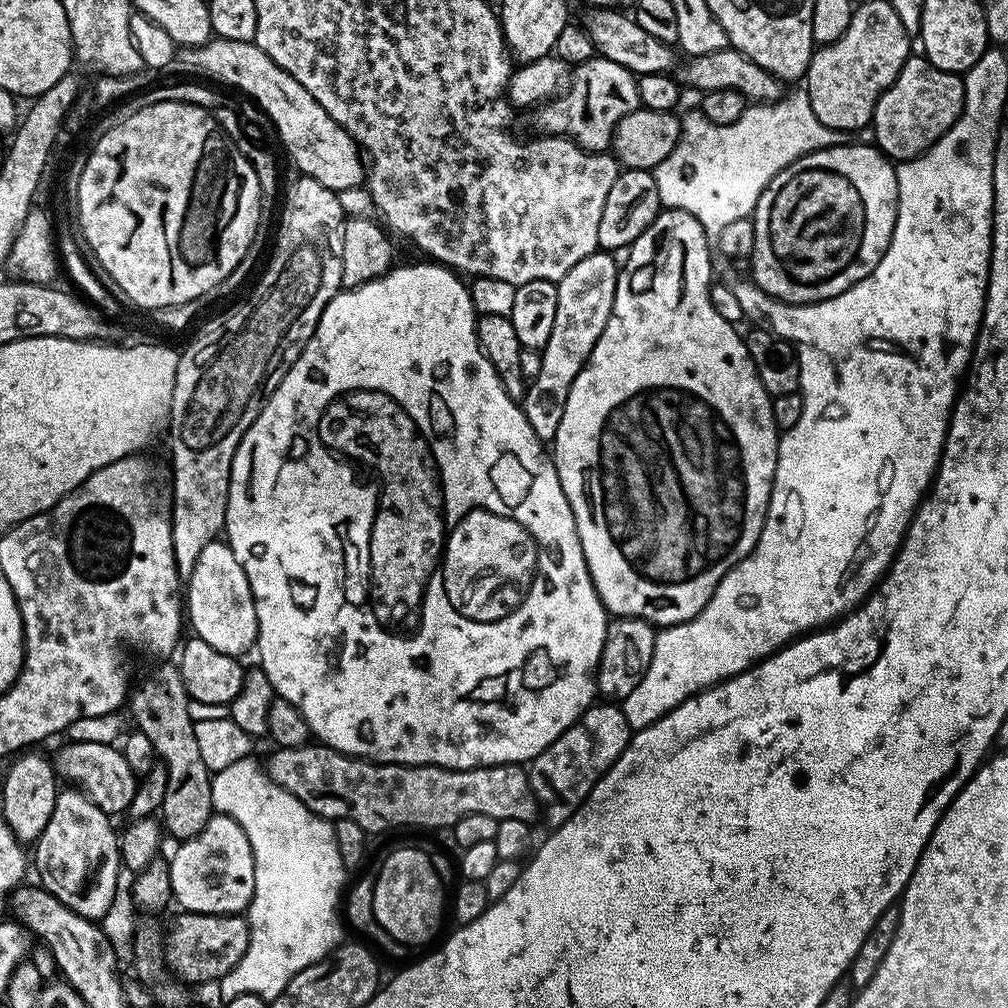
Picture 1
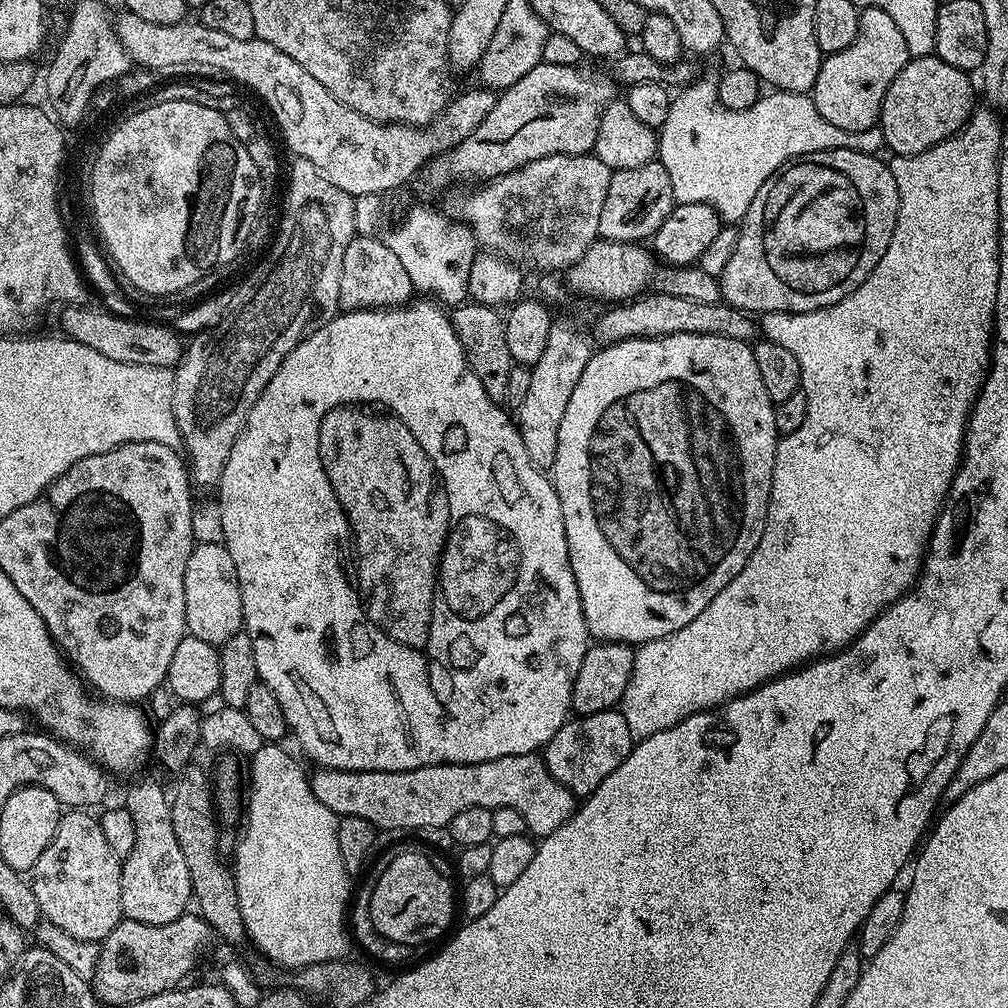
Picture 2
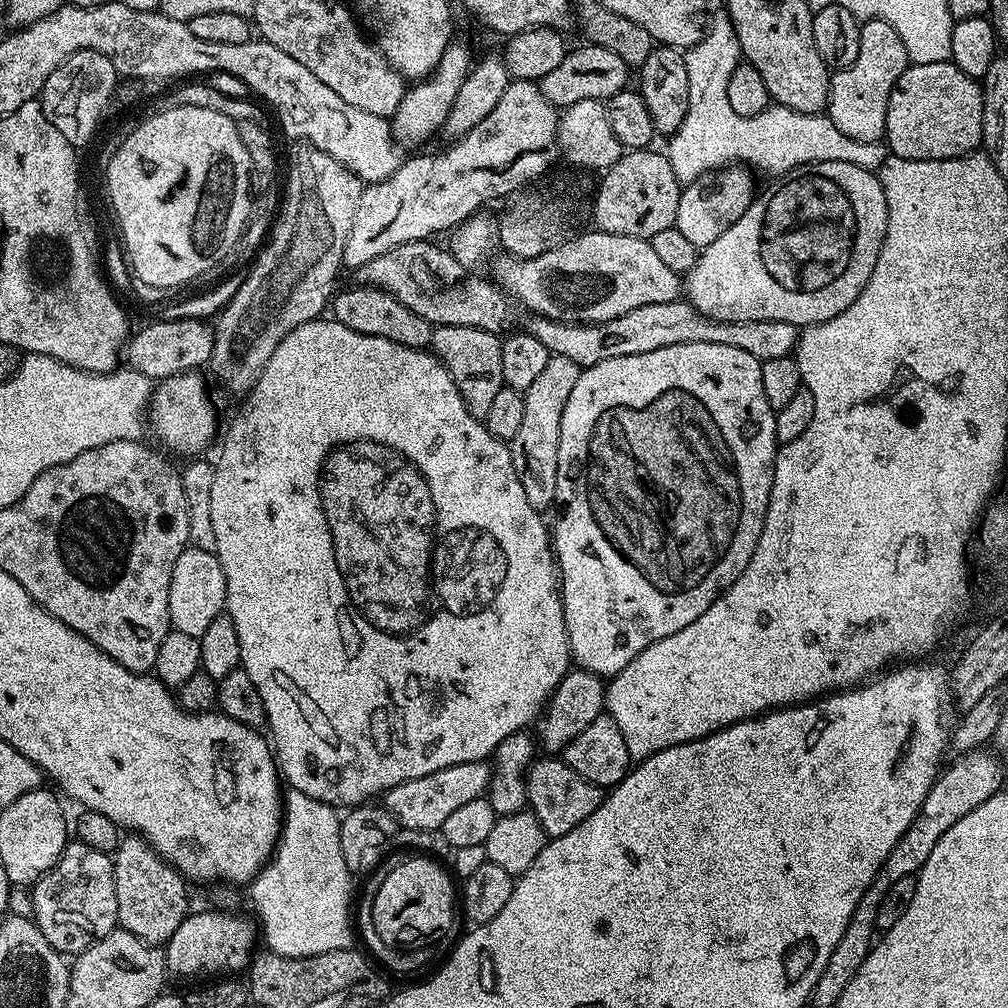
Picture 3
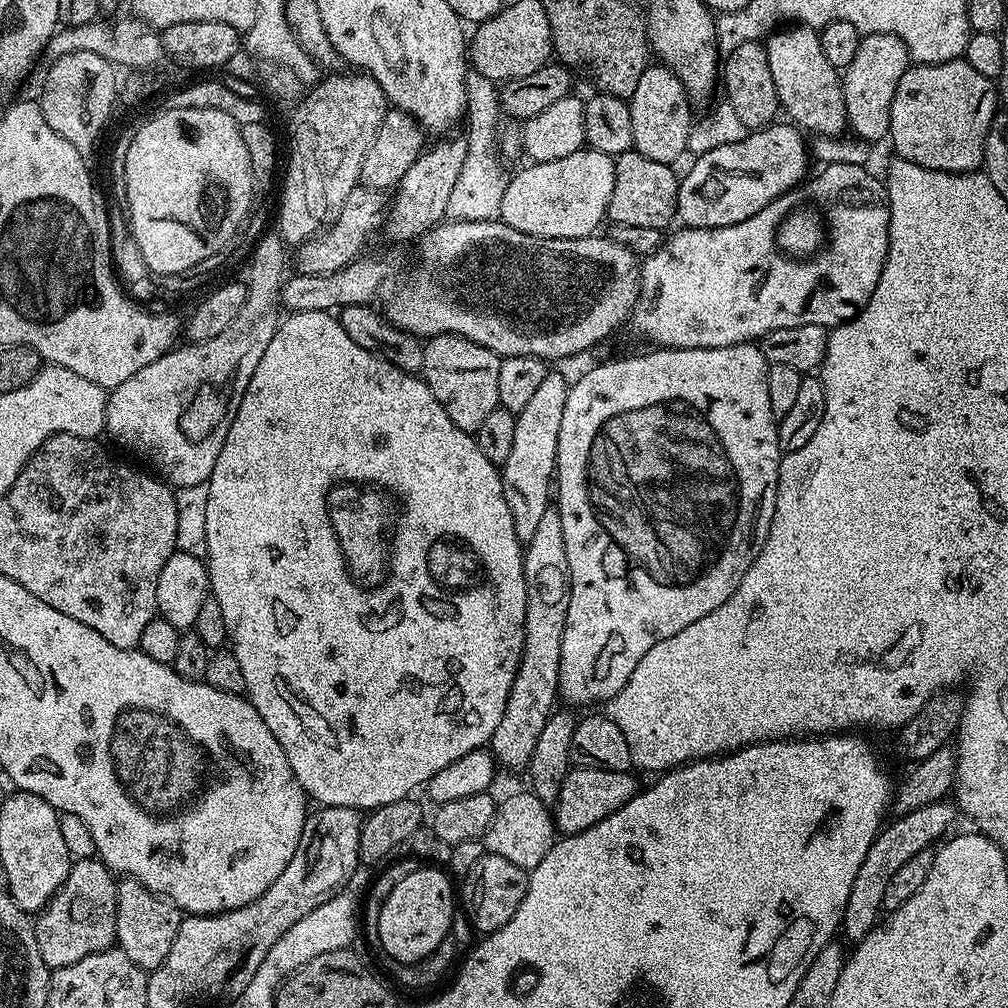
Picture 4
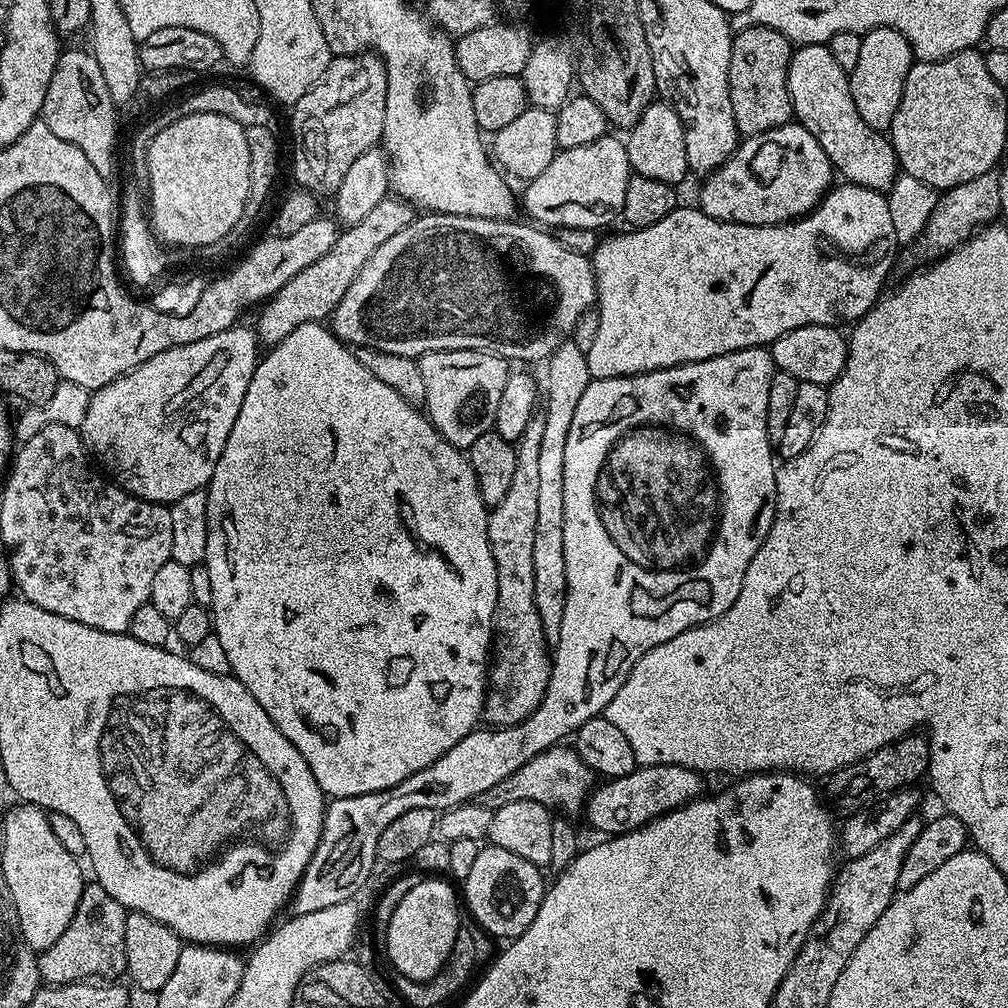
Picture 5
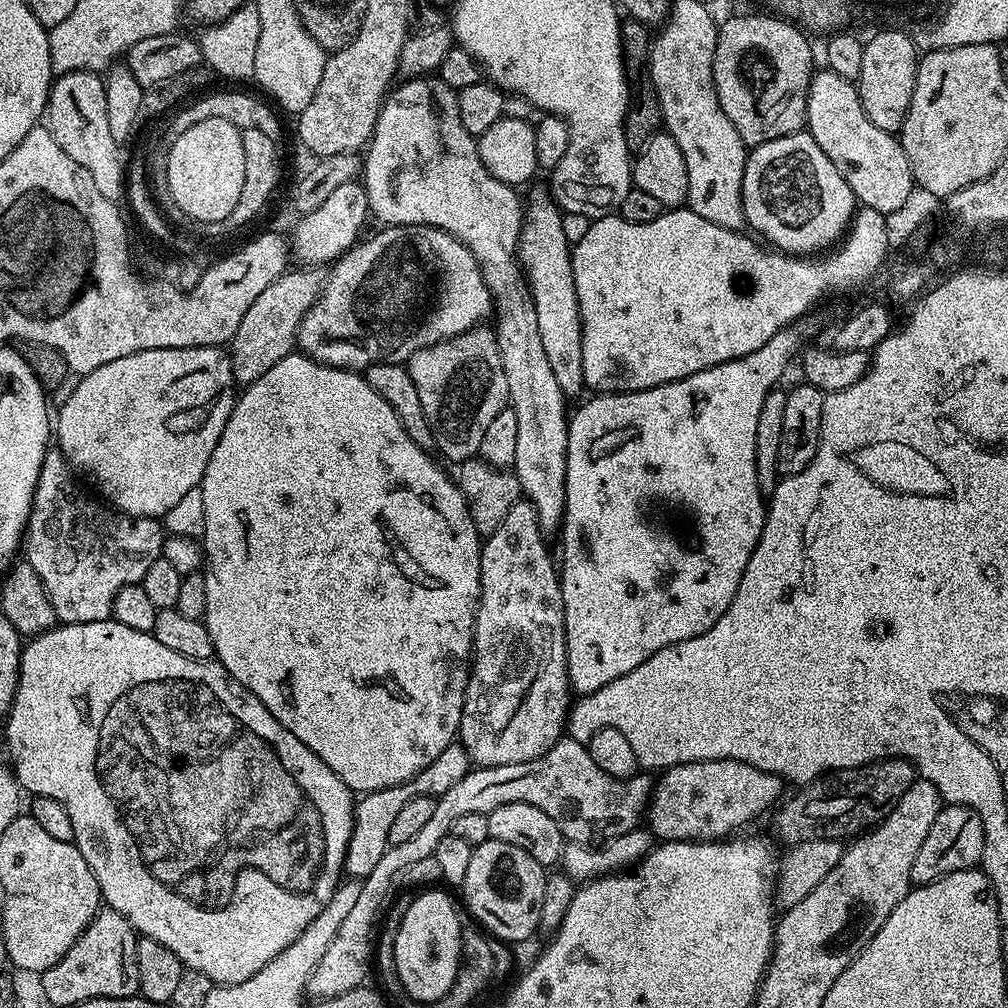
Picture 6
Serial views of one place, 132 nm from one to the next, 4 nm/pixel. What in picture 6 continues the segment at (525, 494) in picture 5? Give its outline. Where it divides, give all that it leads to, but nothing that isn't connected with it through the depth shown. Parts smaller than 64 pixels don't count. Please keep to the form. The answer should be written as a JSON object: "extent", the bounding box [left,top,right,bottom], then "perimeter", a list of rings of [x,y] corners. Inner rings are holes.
{"extent":[458,498,570,768],"perimeter":[[[521,498],[506,514],[502,526],[494,530],[483,541],[480,550],[480,601],[476,611],[476,621],[472,631],[472,659],[468,673],[468,685],[462,702],[462,718],[460,719],[460,731],[458,733],[459,743],[464,745],[468,752],[469,761],[473,765],[489,768],[490,766],[510,766],[514,762],[530,762],[546,750],[550,750],[561,739],[566,728],[566,713],[570,708],[570,685],[568,682],[568,659],[566,658],[566,634],[564,633],[564,603],[562,602],[562,590],[560,589],[560,577],[558,568],[552,565],[548,557],[548,548],[544,545],[545,533],[540,530],[538,514],[534,506],[527,500]]]}

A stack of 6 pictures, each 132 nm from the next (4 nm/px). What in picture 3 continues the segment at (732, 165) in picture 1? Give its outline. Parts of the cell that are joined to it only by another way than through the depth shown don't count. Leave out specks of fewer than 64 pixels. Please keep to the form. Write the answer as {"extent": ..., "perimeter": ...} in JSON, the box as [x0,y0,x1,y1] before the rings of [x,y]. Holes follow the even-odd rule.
{"extent":[666,14,830,185],"perimeter":[[[727,14],[713,15],[703,40],[684,52],[690,78],[688,109],[686,118],[682,118],[682,126],[678,126],[666,147],[668,161],[670,166],[674,166],[674,174],[681,185],[737,162],[753,169],[761,168],[764,172],[783,174],[792,168],[801,168],[803,164],[817,164],[830,158],[830,121],[827,115],[802,114],[798,110],[779,106],[770,106],[753,116],[734,114],[730,98],[726,98],[726,82],[730,82],[730,74],[741,60],[740,44],[736,41],[736,31]]]}

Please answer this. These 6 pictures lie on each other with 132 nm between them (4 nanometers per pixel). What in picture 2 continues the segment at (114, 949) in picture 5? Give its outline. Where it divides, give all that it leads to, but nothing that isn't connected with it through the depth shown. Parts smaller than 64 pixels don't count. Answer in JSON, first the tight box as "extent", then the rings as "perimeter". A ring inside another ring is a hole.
{"extent":[30,810,122,942],"perimeter":[[[68,810],[61,815],[50,846],[34,862],[30,885],[43,919],[75,939],[103,942],[122,919],[122,861],[102,838],[100,821],[92,815],[88,810]]]}

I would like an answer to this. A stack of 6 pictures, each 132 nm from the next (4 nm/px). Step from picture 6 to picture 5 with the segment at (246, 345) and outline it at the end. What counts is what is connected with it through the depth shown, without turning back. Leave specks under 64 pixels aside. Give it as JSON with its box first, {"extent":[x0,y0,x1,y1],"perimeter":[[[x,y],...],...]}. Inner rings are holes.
{"extent":[254,198,414,346],"perimeter":[[[385,198],[362,218],[362,222],[347,225],[337,235],[334,246],[318,258],[318,262],[313,262],[311,266],[306,266],[306,270],[298,270],[286,286],[282,286],[269,296],[266,303],[259,309],[260,317],[254,323],[254,331],[259,343],[264,346],[271,346],[282,342],[290,330],[298,330],[298,326],[311,324],[313,322],[324,322],[332,315],[332,311],[342,302],[342,294],[350,290],[350,282],[358,278],[358,270],[366,266],[366,262],[386,242],[389,238],[394,238],[398,230],[406,230],[414,218],[413,205],[406,200],[399,198]]]}

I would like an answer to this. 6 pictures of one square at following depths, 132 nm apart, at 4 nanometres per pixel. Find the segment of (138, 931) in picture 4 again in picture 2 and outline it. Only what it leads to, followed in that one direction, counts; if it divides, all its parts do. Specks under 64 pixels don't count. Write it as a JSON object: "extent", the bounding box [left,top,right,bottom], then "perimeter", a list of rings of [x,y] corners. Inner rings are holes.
{"extent":[120,776,193,926],"perimeter":[[[139,776],[122,800],[134,818],[134,850],[126,854],[120,866],[122,916],[146,926],[166,926],[166,922],[185,915],[193,903],[190,866],[186,866],[186,854],[182,854],[174,834],[169,793],[154,777]]]}

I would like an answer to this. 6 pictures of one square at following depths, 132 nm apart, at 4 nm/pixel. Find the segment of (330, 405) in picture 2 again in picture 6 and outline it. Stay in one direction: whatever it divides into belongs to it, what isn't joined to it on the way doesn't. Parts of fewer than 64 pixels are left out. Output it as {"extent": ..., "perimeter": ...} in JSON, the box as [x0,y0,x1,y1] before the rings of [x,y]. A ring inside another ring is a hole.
{"extent":[199,354,482,794],"perimeter":[[[293,354],[282,358],[282,362],[270,366],[270,370],[266,370],[266,374],[262,374],[253,384],[247,385],[239,393],[236,404],[232,407],[230,418],[222,430],[222,438],[218,438],[218,446],[214,446],[214,454],[210,454],[206,474],[200,479],[199,487],[202,490],[205,507],[205,530],[202,537],[202,575],[206,586],[206,610],[204,611],[203,621],[212,639],[212,651],[215,659],[234,679],[242,682],[242,686],[246,686],[246,690],[253,692],[266,706],[266,710],[270,710],[270,714],[274,714],[274,718],[278,718],[278,722],[282,722],[282,726],[286,726],[286,730],[290,730],[290,734],[294,734],[294,738],[298,738],[298,742],[302,742],[310,750],[314,750],[314,754],[318,754],[318,758],[322,758],[322,762],[326,762],[326,766],[330,766],[330,770],[334,770],[334,774],[338,774],[338,778],[342,778],[342,782],[346,782],[346,786],[356,794],[382,790],[412,780],[423,768],[430,766],[430,762],[434,762],[434,758],[438,758],[438,754],[442,754],[442,750],[446,750],[446,746],[453,744],[460,731],[462,702],[466,694],[473,653],[472,631],[474,630],[476,611],[480,601],[482,537],[474,526],[474,518],[470,518],[468,499],[462,494],[459,483],[453,477],[451,480],[428,455],[429,453],[425,449],[418,447],[414,438],[410,438],[410,434],[406,434],[406,430],[402,430],[402,422],[398,422],[398,414],[392,409],[390,402],[386,402],[386,398],[382,398],[382,394],[374,391],[365,382],[359,371],[332,368],[329,364],[319,364],[318,361],[310,359],[309,356]]]}

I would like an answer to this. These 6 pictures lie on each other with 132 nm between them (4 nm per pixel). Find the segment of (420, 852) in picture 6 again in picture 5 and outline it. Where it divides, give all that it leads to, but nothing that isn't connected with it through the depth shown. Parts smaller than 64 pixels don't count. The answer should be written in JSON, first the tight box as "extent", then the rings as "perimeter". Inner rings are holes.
{"extent":[482,746,594,814],"perimeter":[[[553,746],[544,752],[539,752],[526,766],[522,766],[510,778],[498,782],[498,786],[490,786],[482,797],[483,804],[493,810],[500,808],[506,802],[515,800],[529,800],[546,805],[550,810],[560,814],[572,814],[585,807],[588,796],[594,787],[594,773],[586,762],[576,753],[572,746]],[[568,747],[568,748],[564,748]],[[557,808],[557,809],[556,809]]]}

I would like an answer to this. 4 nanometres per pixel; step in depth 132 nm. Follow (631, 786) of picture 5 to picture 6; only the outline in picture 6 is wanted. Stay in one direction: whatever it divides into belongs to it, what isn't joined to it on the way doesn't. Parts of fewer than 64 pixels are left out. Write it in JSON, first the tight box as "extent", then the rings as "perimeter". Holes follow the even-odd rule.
{"extent":[646,760,786,842],"perimeter":[[[737,760],[675,764],[673,768],[663,769],[659,776],[648,801],[646,824],[660,842],[727,837],[735,833],[732,832],[735,828],[758,819],[768,807],[771,809],[781,799],[780,791],[786,788],[785,781],[774,773]]]}

